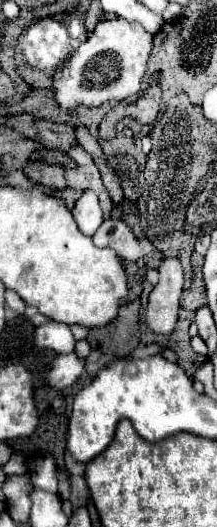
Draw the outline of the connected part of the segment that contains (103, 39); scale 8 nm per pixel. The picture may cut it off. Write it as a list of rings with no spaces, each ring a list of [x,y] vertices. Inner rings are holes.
[[[122,18],[102,20],[88,36],[88,40],[80,44],[78,50],[70,56],[70,62],[66,62],[54,74],[54,90],[58,104],[68,110],[80,104],[100,106],[110,100],[122,102],[130,96],[136,96],[142,90],[142,78],[148,68],[152,44],[154,36],[146,32],[138,22],[126,22]],[[108,54],[110,58],[114,54],[114,64],[110,66]]]

